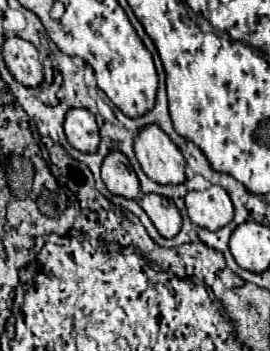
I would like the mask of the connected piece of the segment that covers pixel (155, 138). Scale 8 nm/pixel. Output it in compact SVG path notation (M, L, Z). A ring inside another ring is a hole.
M150 125L140 129L134 141L134 151L148 179L160 185L178 185L186 181L186 161L160 127Z

